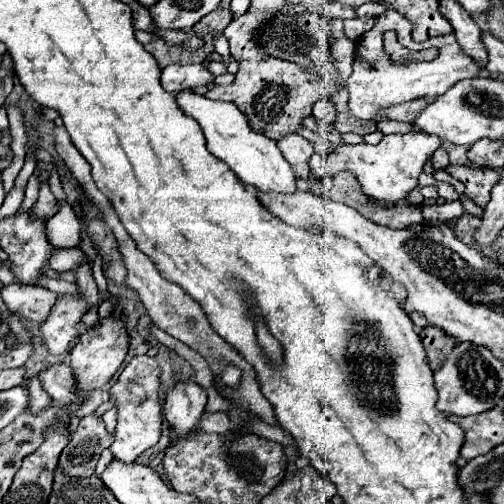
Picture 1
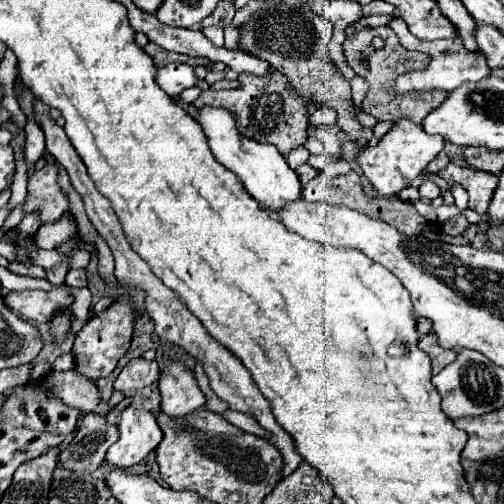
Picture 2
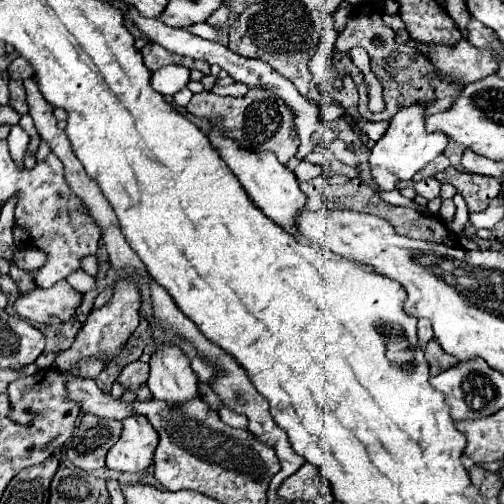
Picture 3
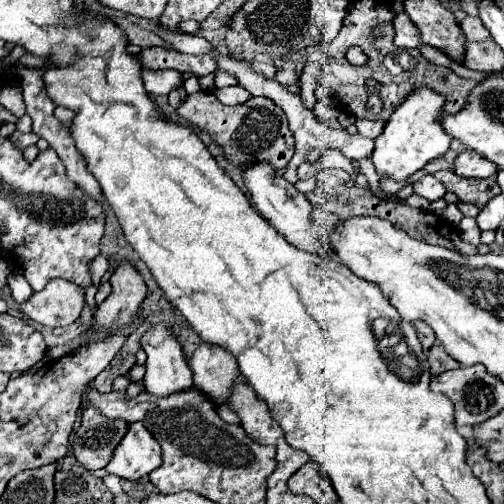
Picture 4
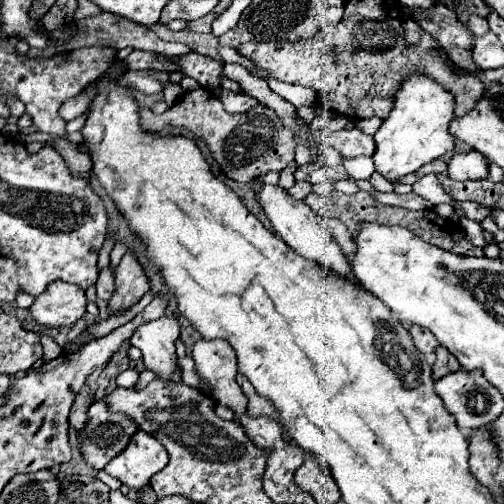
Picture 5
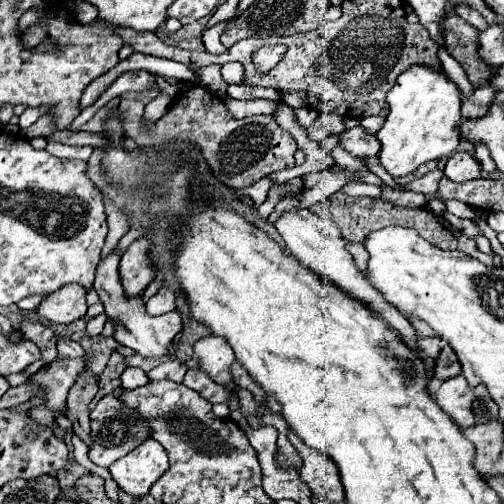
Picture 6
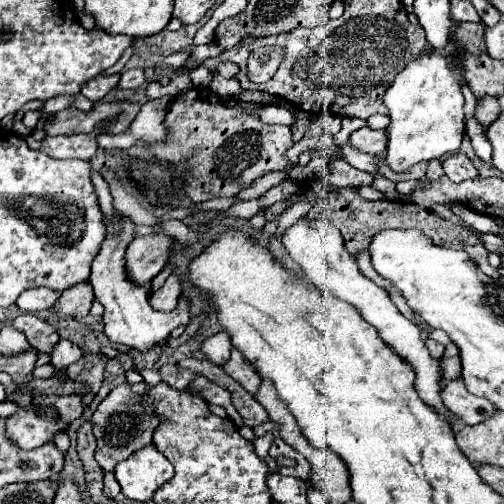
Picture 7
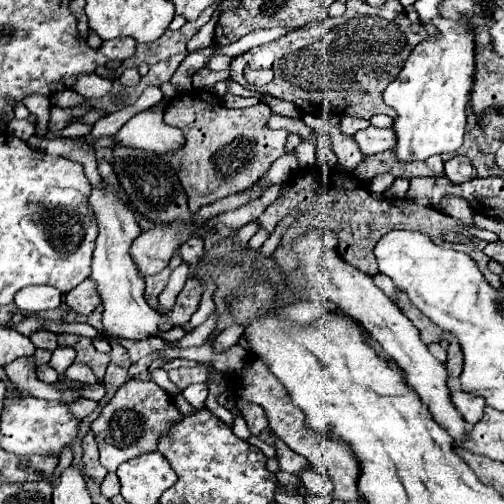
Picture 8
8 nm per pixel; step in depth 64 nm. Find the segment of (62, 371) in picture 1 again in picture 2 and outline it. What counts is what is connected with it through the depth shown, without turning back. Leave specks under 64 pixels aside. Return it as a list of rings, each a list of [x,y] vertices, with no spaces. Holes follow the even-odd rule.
[[[74,370],[68,372],[50,372],[46,376],[50,390],[64,400],[64,404],[78,408],[84,414],[106,416],[112,406],[100,398],[96,382],[80,376]]]

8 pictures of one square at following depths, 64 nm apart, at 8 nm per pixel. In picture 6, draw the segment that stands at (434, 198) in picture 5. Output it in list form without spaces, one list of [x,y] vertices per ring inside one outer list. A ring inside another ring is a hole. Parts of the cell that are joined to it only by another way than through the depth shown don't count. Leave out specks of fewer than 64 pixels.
[[[436,168],[432,172],[428,172],[424,178],[418,178],[418,180],[412,180],[410,184],[404,186],[404,190],[410,190],[410,192],[420,192],[424,196],[434,196],[436,190],[438,190],[438,180],[444,176],[442,168]],[[450,200],[450,202],[446,202],[446,206],[448,206],[448,212],[452,212],[452,214],[456,214],[456,216],[460,216],[460,218],[468,218],[468,220],[476,220],[476,218],[478,218],[476,210],[470,208],[470,206],[464,204],[464,202]]]

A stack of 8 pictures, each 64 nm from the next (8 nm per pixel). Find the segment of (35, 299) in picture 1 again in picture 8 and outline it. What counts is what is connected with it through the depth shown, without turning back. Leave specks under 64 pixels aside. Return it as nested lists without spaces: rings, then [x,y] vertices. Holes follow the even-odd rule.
[[[92,278],[84,280],[66,294],[66,306],[78,314],[90,314],[96,310],[96,306],[100,306],[100,296],[96,296],[96,284],[92,284]]]

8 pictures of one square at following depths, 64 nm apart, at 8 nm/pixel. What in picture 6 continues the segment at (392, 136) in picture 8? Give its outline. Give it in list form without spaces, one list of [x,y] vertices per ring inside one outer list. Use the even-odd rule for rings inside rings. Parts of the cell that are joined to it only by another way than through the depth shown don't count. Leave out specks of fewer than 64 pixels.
[[[357,126],[340,134],[339,145],[354,157],[370,157],[380,151],[380,142],[376,134],[366,132],[362,126]]]

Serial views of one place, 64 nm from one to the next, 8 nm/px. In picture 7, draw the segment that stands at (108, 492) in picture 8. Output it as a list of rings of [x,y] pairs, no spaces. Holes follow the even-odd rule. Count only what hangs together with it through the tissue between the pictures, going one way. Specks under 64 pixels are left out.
[[[106,472],[104,474],[104,494],[108,498],[114,498],[116,494],[120,494],[120,484],[118,480],[114,478],[114,472]]]

